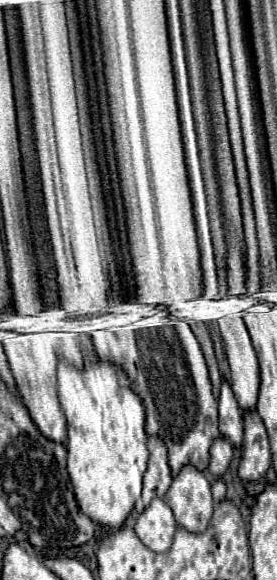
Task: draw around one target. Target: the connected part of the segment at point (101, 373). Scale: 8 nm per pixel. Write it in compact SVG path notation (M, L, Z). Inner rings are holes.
M65 361L57 367L59 401L67 417L67 469L81 511L97 525L119 529L141 495L141 477L147 469L145 409L133 393L131 381L107 361L75 369Z

